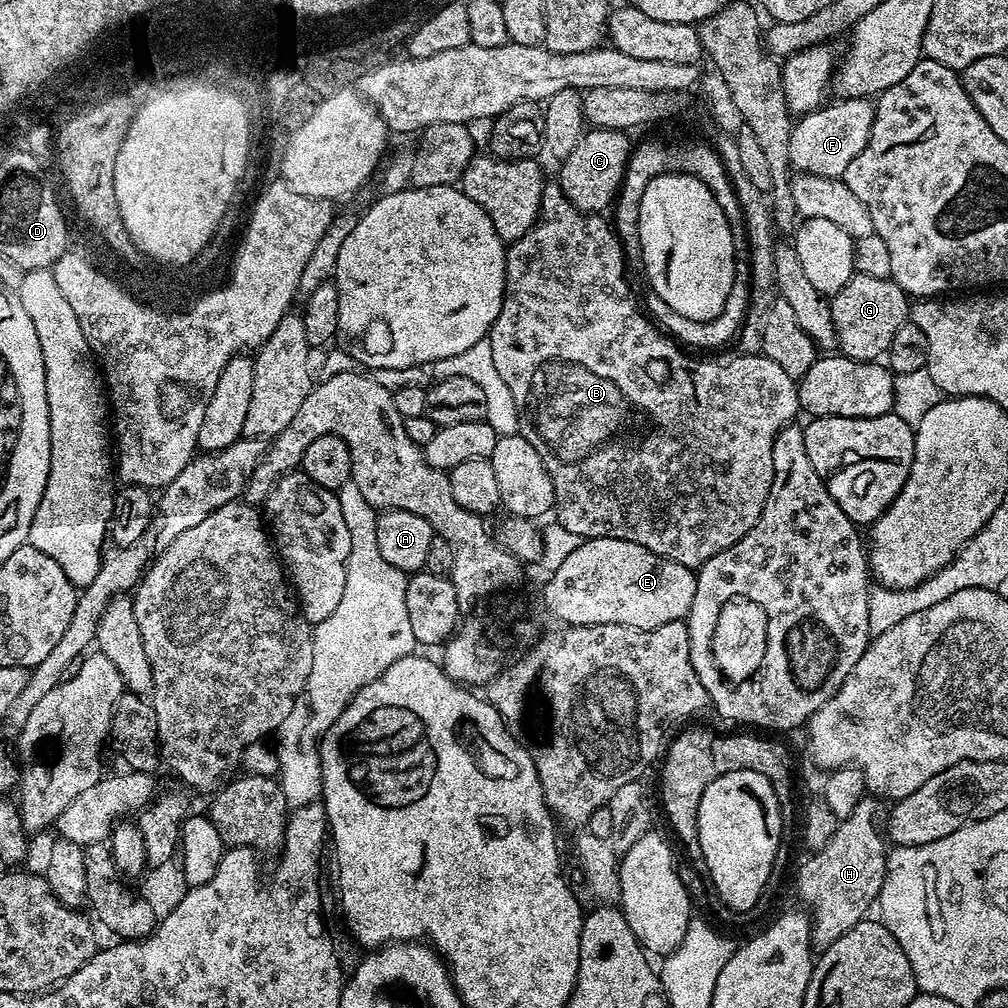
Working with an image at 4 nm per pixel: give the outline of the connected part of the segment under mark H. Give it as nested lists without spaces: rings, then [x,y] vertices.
[[[865,798],[862,802],[858,802],[858,806],[854,806],[854,810],[845,820],[839,821],[833,837],[826,846],[813,851],[808,856],[809,860],[797,870],[796,892],[800,895],[801,902],[805,904],[801,905],[810,913],[813,949],[823,950],[829,948],[834,942],[838,942],[838,938],[842,938],[846,930],[858,926],[858,922],[869,915],[868,907],[871,904],[873,907],[879,901],[889,853],[889,849],[884,848],[886,840],[881,832],[885,824],[885,805],[879,799]]]

